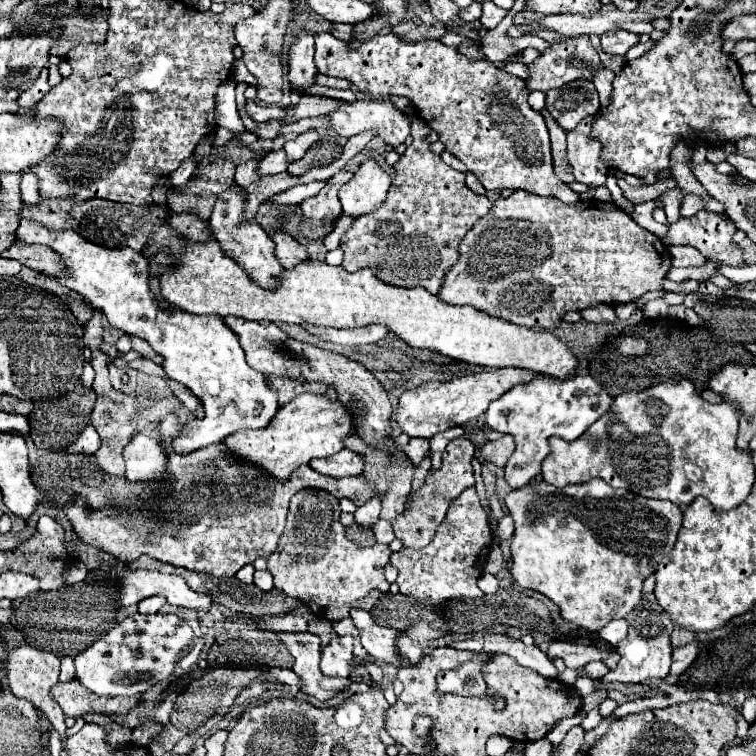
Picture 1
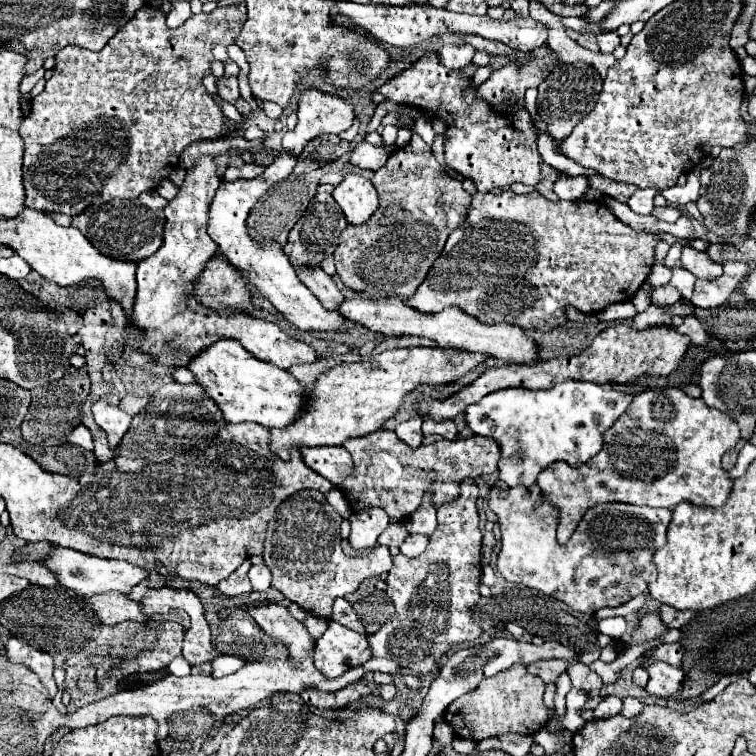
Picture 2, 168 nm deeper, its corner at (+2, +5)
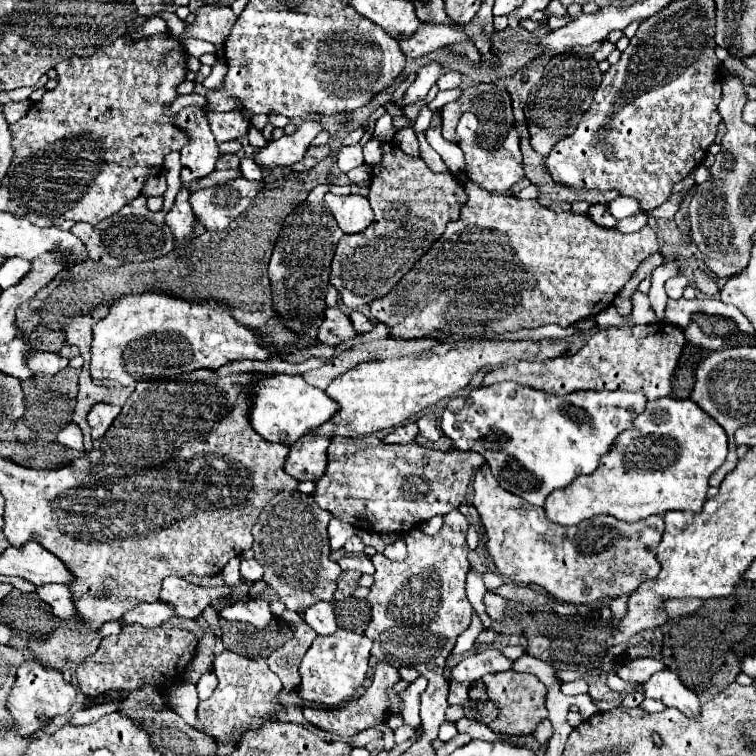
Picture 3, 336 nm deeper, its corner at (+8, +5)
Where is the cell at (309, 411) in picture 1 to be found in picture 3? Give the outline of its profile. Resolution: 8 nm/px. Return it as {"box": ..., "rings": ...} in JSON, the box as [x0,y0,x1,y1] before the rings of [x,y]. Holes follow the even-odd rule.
{"box":[315,339,567,437],"rings":[[[465,339],[455,343],[437,343],[433,349],[411,357],[367,361],[333,379],[333,383],[327,387],[327,395],[337,401],[341,409],[329,423],[317,427],[315,433],[323,437],[365,437],[381,429],[397,427],[423,409],[435,405],[439,399],[453,397],[455,391],[467,387],[471,377],[483,367],[499,367],[521,359],[545,361],[565,355],[567,349],[567,339]]]}

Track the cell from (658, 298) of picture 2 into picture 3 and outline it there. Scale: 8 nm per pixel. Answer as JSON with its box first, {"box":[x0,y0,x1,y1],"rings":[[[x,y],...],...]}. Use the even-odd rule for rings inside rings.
{"box":[665,275,689,299],"rings":[[[677,275],[677,277],[671,277],[667,283],[665,283],[665,289],[667,289],[667,295],[671,299],[679,299],[683,297],[683,289],[689,285],[689,279],[685,275]]]}

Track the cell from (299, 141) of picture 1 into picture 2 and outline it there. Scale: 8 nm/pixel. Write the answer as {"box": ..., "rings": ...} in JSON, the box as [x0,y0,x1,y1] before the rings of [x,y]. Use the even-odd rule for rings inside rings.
{"box":[207,151,347,333],"rings":[[[279,151],[275,161],[263,171],[263,175],[255,179],[237,179],[237,181],[223,181],[211,201],[209,207],[209,227],[207,233],[211,239],[217,241],[219,251],[225,253],[225,257],[247,275],[247,281],[263,295],[267,297],[273,307],[283,313],[287,321],[291,321],[301,331],[309,333],[321,333],[321,331],[347,331],[347,319],[339,315],[337,311],[323,309],[319,305],[319,299],[297,279],[291,261],[287,255],[283,255],[283,247],[275,241],[259,243],[253,237],[249,237],[247,229],[247,213],[253,209],[253,205],[259,201],[259,197],[277,181],[283,181],[287,175],[291,175],[293,167],[297,163],[297,157],[291,157],[291,153]]]}

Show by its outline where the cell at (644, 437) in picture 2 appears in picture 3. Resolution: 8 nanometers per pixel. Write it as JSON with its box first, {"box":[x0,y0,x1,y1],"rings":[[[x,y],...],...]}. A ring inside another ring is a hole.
{"box":[545,397,727,525],"rings":[[[661,397],[657,401],[649,401],[647,409],[635,419],[633,429],[621,433],[611,447],[611,451],[601,459],[599,469],[593,475],[581,475],[573,481],[573,485],[553,491],[545,501],[547,517],[559,525],[577,525],[583,519],[591,519],[595,515],[611,515],[619,521],[639,521],[651,515],[663,517],[667,511],[693,511],[699,513],[705,503],[705,493],[709,489],[709,477],[715,469],[723,465],[727,457],[727,437],[725,431],[713,421],[707,413],[701,413],[691,399],[673,399]]]}

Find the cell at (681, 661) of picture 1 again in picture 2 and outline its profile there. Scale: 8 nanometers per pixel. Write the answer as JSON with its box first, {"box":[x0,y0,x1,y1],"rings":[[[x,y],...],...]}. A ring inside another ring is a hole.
{"box":[653,643,685,667],"rings":[[[663,643],[659,645],[659,649],[653,653],[655,659],[661,659],[673,667],[681,667],[683,657],[685,657],[685,649],[681,643]]]}

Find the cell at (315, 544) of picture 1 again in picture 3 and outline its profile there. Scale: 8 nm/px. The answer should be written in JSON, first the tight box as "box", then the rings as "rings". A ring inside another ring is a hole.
{"box":[253,491,341,611],"rings":[[[285,491],[273,497],[259,515],[259,521],[253,527],[253,553],[255,559],[263,565],[265,575],[263,581],[279,595],[279,599],[287,605],[287,609],[297,611],[315,605],[315,601],[331,601],[333,593],[337,589],[337,577],[341,573],[341,567],[329,559],[329,539],[327,539],[327,523],[333,515],[321,509],[311,495],[299,493],[299,491]]]}

